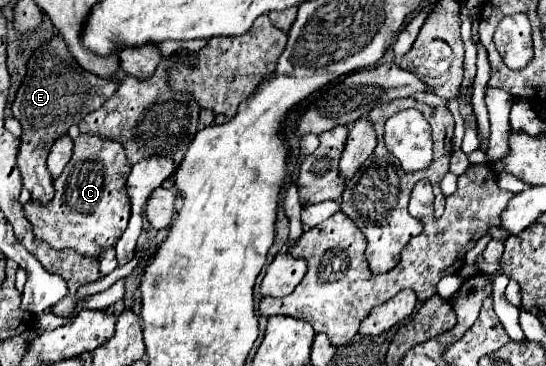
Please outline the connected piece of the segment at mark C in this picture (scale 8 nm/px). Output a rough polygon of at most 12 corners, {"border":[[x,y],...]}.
{"border":[[81,133],[47,205],[37,239],[99,257],[127,229],[131,165]]}

